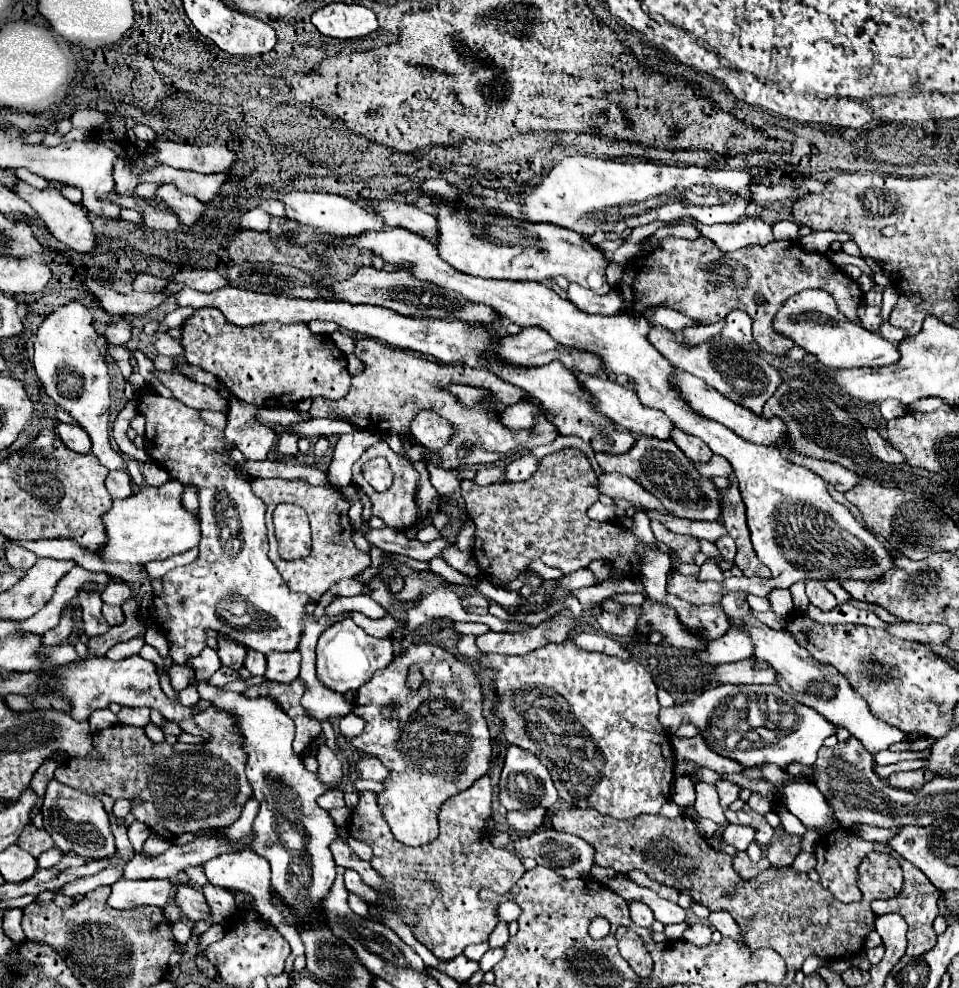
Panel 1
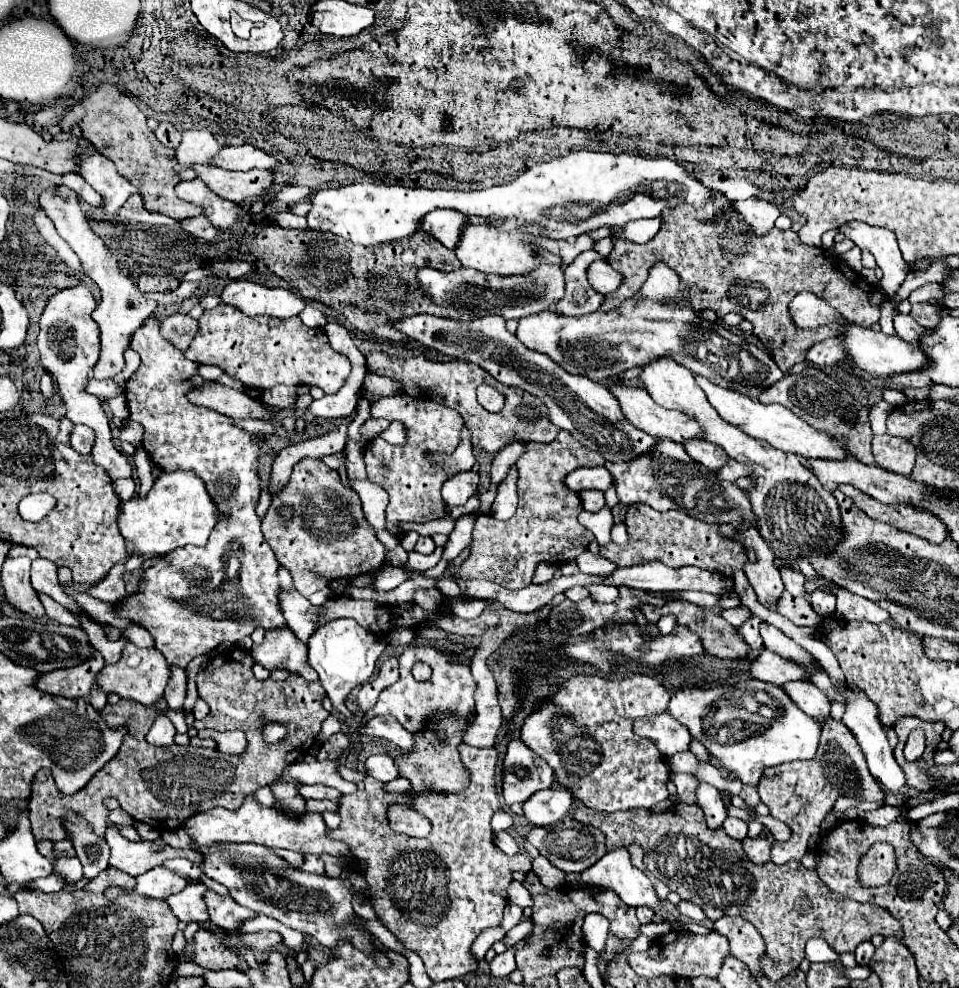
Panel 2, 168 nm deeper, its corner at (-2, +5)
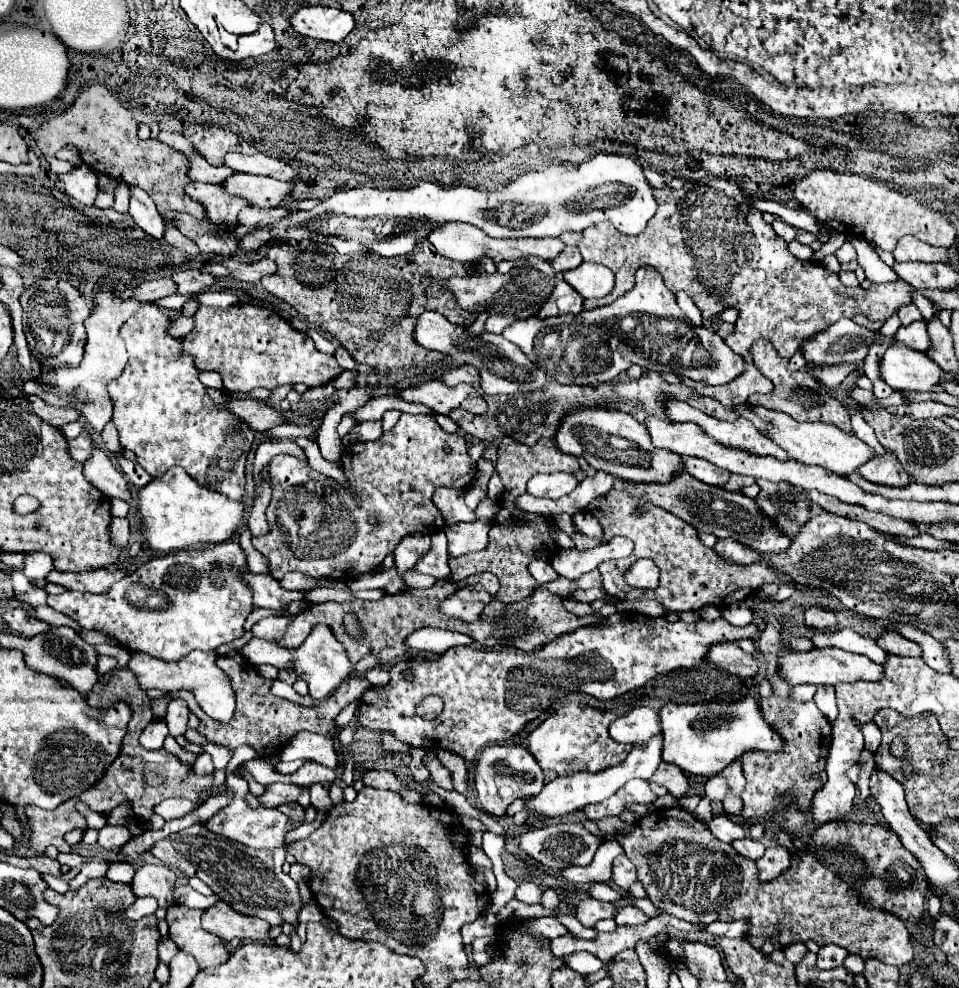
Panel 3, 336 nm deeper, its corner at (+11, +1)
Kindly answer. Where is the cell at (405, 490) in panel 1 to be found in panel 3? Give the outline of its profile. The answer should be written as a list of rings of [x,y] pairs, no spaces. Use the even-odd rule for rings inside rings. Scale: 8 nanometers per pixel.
[[[401,413],[399,423],[391,431],[383,431],[377,441],[345,445],[341,467],[351,489],[345,489],[337,485],[337,481],[333,483],[329,477],[315,473],[305,461],[299,461],[293,455],[277,455],[269,463],[273,487],[273,497],[267,507],[269,533],[253,539],[253,545],[269,559],[269,573],[275,579],[281,579],[289,571],[301,571],[313,579],[333,577],[347,581],[349,577],[375,571],[405,535],[433,535],[445,527],[445,521],[433,503],[437,487],[469,489],[477,473],[477,463],[473,463],[467,455],[465,439],[459,433],[445,433],[433,415],[409,413]],[[325,501],[329,501],[329,521],[325,519]]]

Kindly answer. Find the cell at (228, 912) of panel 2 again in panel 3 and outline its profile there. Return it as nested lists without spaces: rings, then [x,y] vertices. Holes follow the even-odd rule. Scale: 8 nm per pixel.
[[[225,901],[205,909],[203,913],[205,931],[221,937],[223,941],[241,939],[241,941],[267,941],[271,925],[257,917],[241,917],[241,913],[229,909]]]

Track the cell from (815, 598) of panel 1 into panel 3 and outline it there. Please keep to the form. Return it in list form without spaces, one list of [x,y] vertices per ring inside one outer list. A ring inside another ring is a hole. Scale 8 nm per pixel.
[[[809,607],[805,611],[805,625],[815,631],[837,631],[837,615],[821,607]]]

